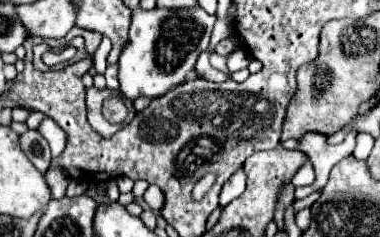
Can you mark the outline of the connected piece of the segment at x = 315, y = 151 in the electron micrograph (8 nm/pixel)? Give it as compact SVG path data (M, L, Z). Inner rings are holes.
M354 127L351 128L348 136L344 138L344 142L340 142L340 144L328 144L326 136L314 134L314 132L302 136L298 150L310 156L314 172L316 172L316 184L306 186L306 188L296 188L296 192L294 192L296 198L304 198L310 192L316 192L326 184L332 166L336 166L340 160L344 160L352 154L352 150L356 146L356 134L358 134L358 130Z

